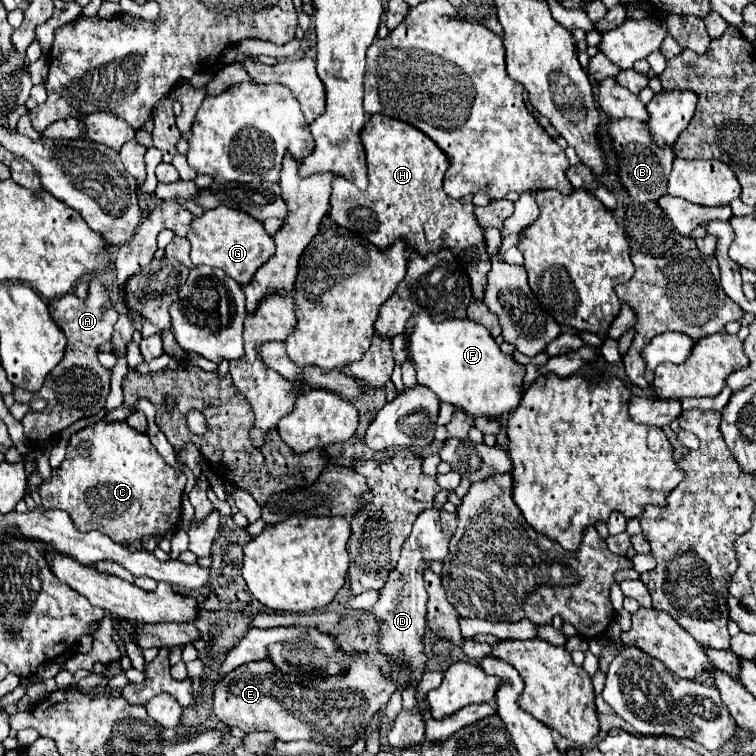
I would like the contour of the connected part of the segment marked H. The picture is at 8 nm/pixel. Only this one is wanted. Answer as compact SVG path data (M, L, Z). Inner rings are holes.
M372 115L368 119L366 127L362 129L362 143L366 149L370 185L366 191L360 191L350 181L336 177L332 181L332 197L330 197L332 221L356 235L366 237L380 251L388 249L398 239L402 239L410 249L418 251L420 255L438 253L440 249L450 249L452 253L456 253L456 259L466 269L474 299L480 301L484 295L490 257L486 253L484 231L474 217L472 201L470 199L452 201L450 197L446 197L446 193L442 189L442 179L444 179L444 173L448 167L448 157L444 157L440 147L430 137L424 137L424 133L420 133L416 127L402 123L398 119L388 119L386 115Z

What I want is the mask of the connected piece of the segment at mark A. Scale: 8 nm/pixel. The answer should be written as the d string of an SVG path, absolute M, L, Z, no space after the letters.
M92 277L86 299L78 299L74 295L60 297L50 305L50 315L54 317L56 325L60 325L60 329L68 337L64 359L60 361L60 365L56 365L56 369L52 369L52 373L48 373L48 381L44 381L40 393L24 393L22 389L14 389L16 403L30 403L34 397L42 397L48 401L48 409L44 413L28 411L20 421L24 425L24 435L32 443L48 441L54 433L86 417L92 411L92 405L98 401L100 401L100 411L102 411L106 395L110 391L112 371L100 365L98 353L100 353L100 345L104 345L112 337L118 311L114 309L104 283L98 277Z

